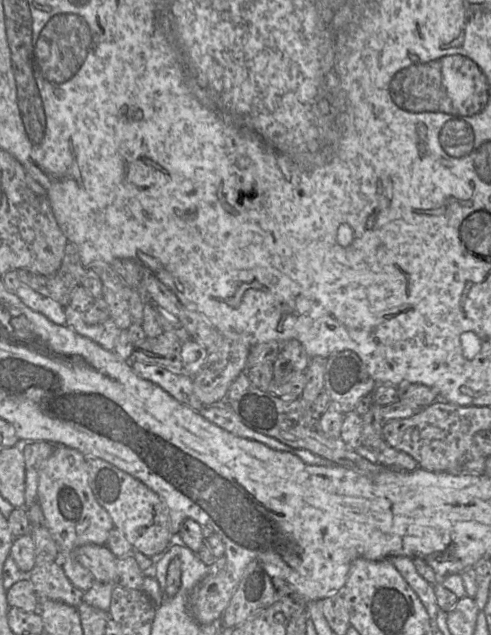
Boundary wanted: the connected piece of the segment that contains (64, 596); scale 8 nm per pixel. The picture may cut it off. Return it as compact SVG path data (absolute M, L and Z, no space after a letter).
M56 562L36 565L30 572L30 581L39 603L59 601L75 608L83 603L84 592L70 582L63 568Z

